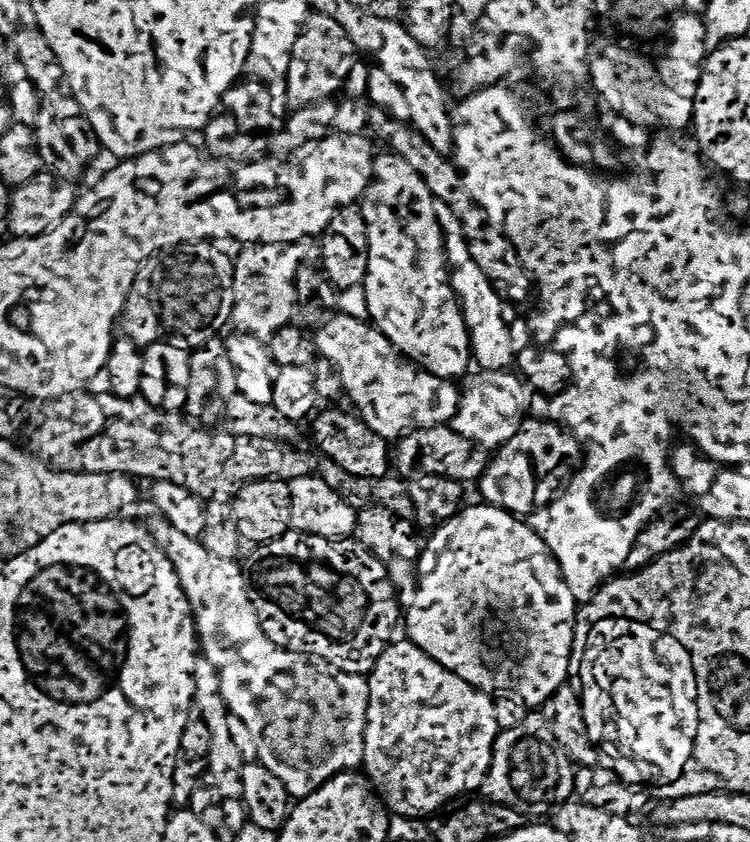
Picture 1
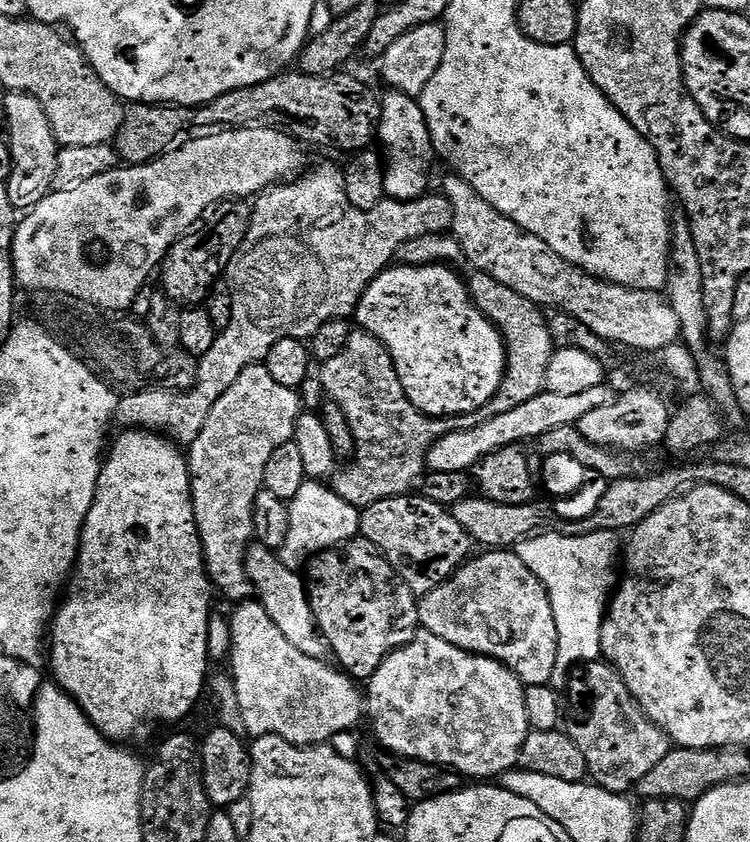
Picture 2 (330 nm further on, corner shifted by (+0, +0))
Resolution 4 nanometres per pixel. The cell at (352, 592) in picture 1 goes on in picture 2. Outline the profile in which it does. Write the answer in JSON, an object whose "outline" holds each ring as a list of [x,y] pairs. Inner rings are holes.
{"outline":[[[363,538],[349,540],[347,544],[342,544],[335,550],[319,552],[318,555],[312,557],[306,565],[306,587],[308,590],[308,601],[311,602],[312,609],[314,610],[316,625],[320,628],[320,635],[323,636],[325,642],[328,643],[328,647],[334,660],[336,656],[337,661],[335,660],[335,663],[357,681],[367,682],[371,680],[372,676],[378,670],[378,666],[382,666],[382,662],[390,655],[390,653],[396,651],[397,648],[409,644],[420,628],[420,605],[418,603],[418,597],[410,590],[410,586],[406,586],[404,579],[402,579],[401,576],[390,566],[390,562],[387,558],[380,555],[380,553]]]}

